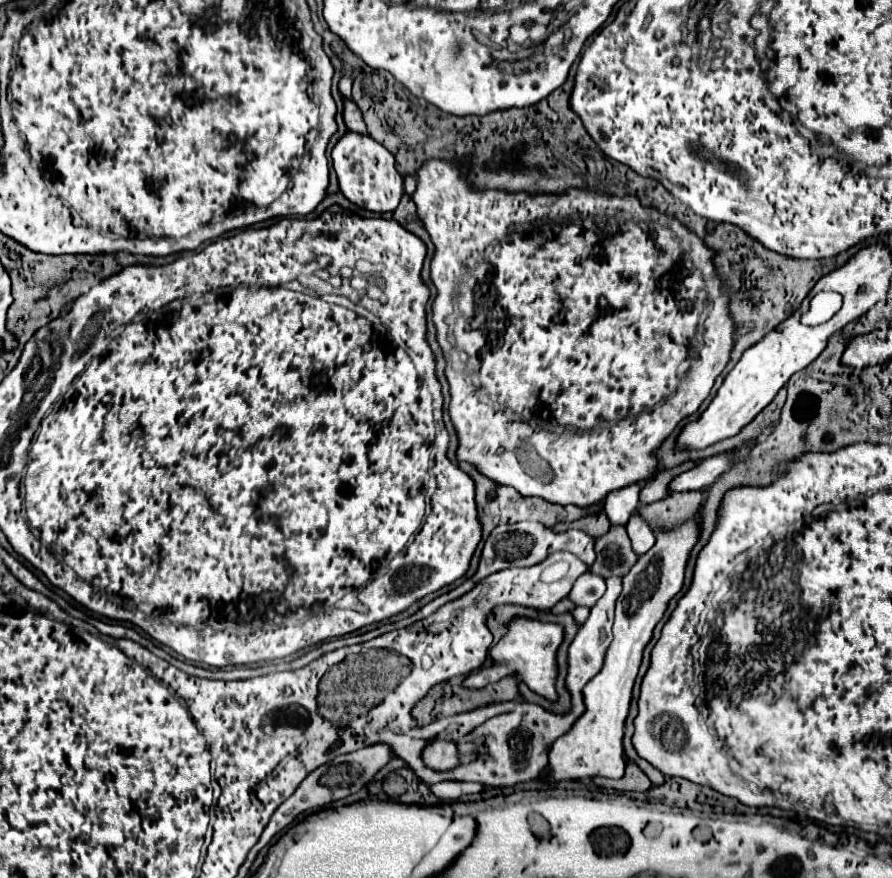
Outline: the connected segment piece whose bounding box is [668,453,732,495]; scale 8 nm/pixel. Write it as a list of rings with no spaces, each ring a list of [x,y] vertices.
[[[720,453],[710,459],[698,463],[698,467],[678,475],[668,485],[668,493],[682,493],[682,491],[704,491],[708,489],[724,471],[730,469],[732,453]]]

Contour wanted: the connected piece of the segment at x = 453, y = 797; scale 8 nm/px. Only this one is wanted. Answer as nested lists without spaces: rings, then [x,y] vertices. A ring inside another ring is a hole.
[[[452,781],[450,783],[438,783],[430,789],[440,801],[458,801],[462,795],[484,791],[484,787],[478,783],[452,783]]]

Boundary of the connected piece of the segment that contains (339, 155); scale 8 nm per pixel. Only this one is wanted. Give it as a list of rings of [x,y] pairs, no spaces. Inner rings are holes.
[[[348,131],[334,147],[332,159],[334,159],[340,191],[348,201],[372,213],[388,213],[398,207],[404,195],[404,181],[394,167],[394,157],[380,143],[376,143],[370,137],[360,137]]]

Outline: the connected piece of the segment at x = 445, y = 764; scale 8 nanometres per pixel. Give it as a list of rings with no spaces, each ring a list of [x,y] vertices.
[[[436,739],[422,749],[422,761],[432,771],[452,771],[458,767],[458,743]]]

